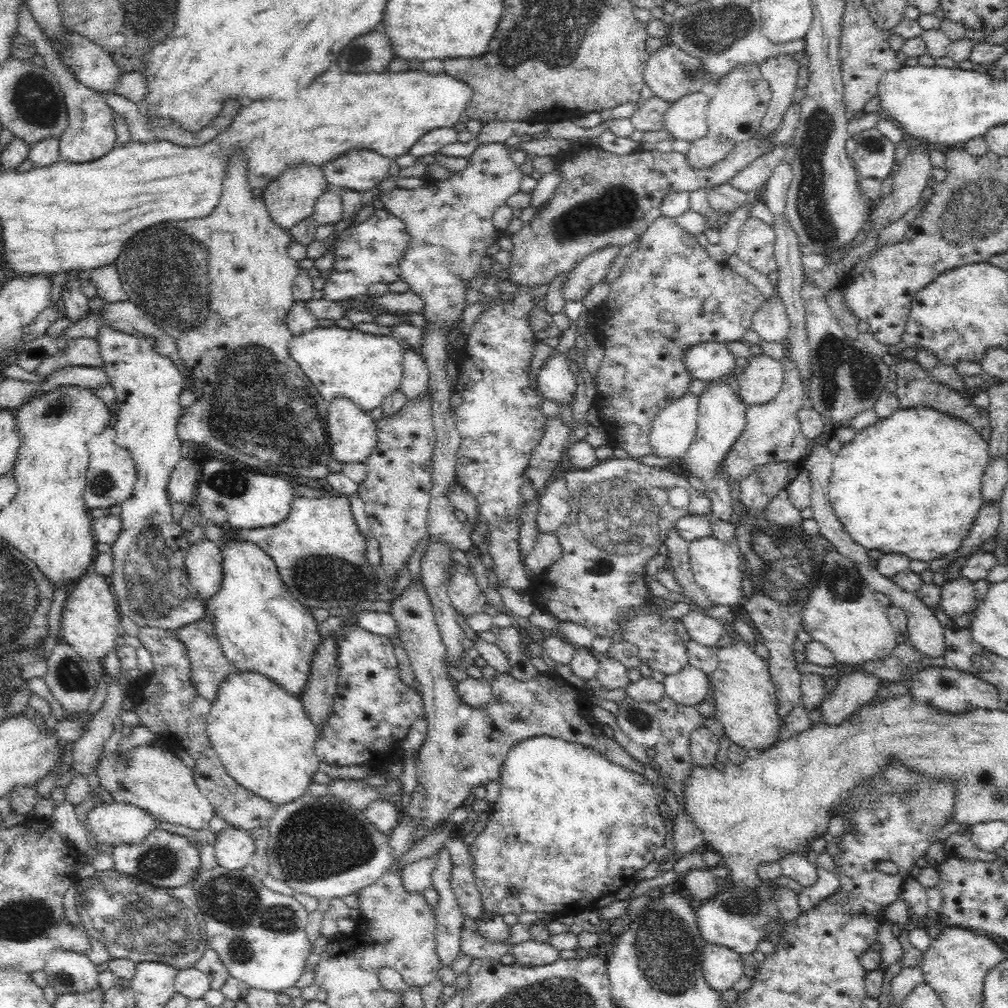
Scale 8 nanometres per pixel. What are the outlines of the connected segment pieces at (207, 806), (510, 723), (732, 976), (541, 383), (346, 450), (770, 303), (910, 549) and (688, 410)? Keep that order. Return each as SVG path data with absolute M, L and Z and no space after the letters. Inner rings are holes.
M140 745L125 754L124 758L118 753L106 757L98 769L99 784L101 784L117 803L133 804L138 808L150 812L159 822L169 822L170 824L180 824L188 826L192 830L208 829L208 822L214 816L214 809L210 801L198 790L192 776L192 769L186 767L182 760L169 751L164 751L159 747Z
M421 577L412 579L390 603L390 614L397 622L397 634L411 662L418 688L422 690L428 721L427 738L420 749L417 764L419 783L406 798L407 806L401 812L419 820L415 830L417 840L424 838L434 824L444 822L452 810L464 806L463 802L470 796L472 788L498 779L506 754L517 743L533 736L551 736L592 748L608 760L644 774L643 762L628 755L615 740L604 736L601 724L592 713L594 704L559 674L538 674L522 682L511 674L498 673L489 679L491 697L486 704L474 707L462 702L455 689L455 681L444 665L446 647Z
M705 944L703 956L701 957L701 968L703 978L708 984L708 987L719 994L733 989L734 984L744 976L742 955L737 954L728 948L715 946L714 944Z
M565 302L562 311L569 318L570 326L559 338L559 344L552 348L552 353L542 364L537 376L538 391L543 398L550 398L558 404L572 400L575 394L576 379L570 371L568 354L570 349L575 348L577 336L576 320L579 314L585 309L582 302Z
M338 397L330 402L325 416L325 433L330 443L331 458L343 464L364 463L376 446L375 422L349 398Z
M776 294L765 298L762 304L758 307L758 310L754 312L751 328L758 332L761 340L766 340L766 342L780 343L787 338L789 332L789 316L781 296Z
M928 407L898 409L888 418L880 418L876 423L858 430L850 442L841 446L840 451L835 454L825 499L830 502L829 507L834 508L836 518L842 522L844 530L852 536L852 540L856 540L856 544L864 546L866 550L880 550L883 554L901 554L907 556L910 560L931 562L935 558L944 556L944 554L954 553L954 550L960 548L962 540L968 535L974 518L978 516L980 508L983 508L980 484L990 460L988 443L978 435L976 429L964 423L964 421L954 419L950 415L944 415L944 413Z
M695 395L681 396L652 418L648 445L653 456L682 462L696 434L697 402Z

